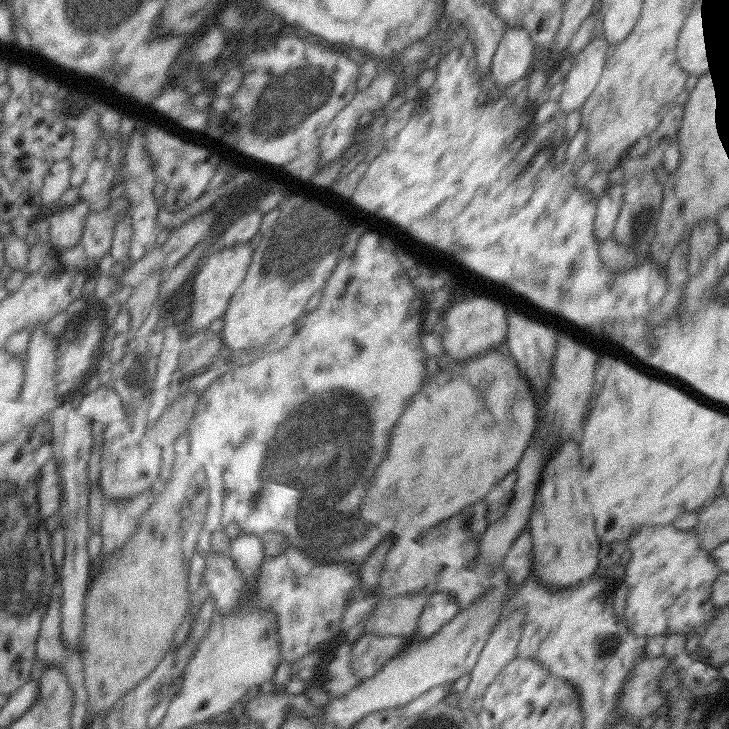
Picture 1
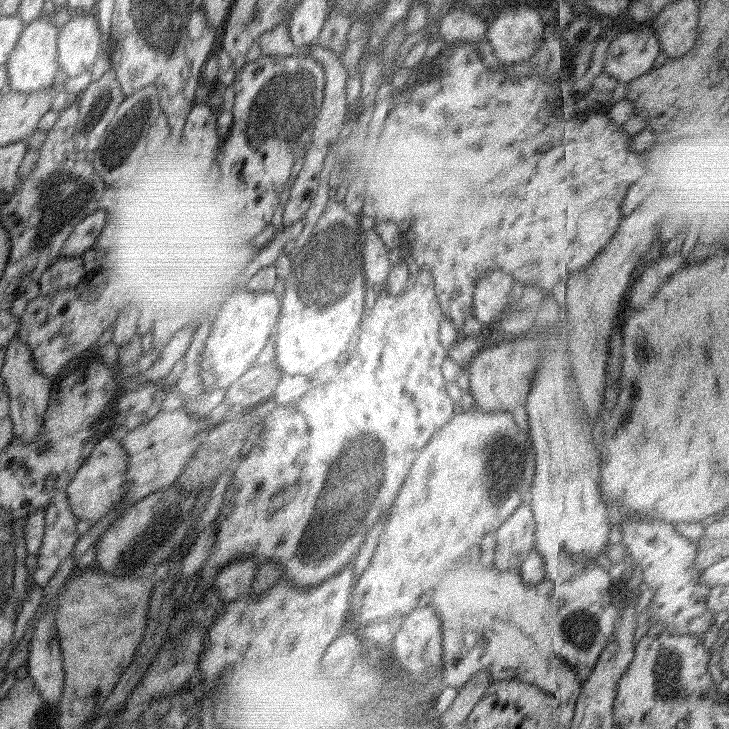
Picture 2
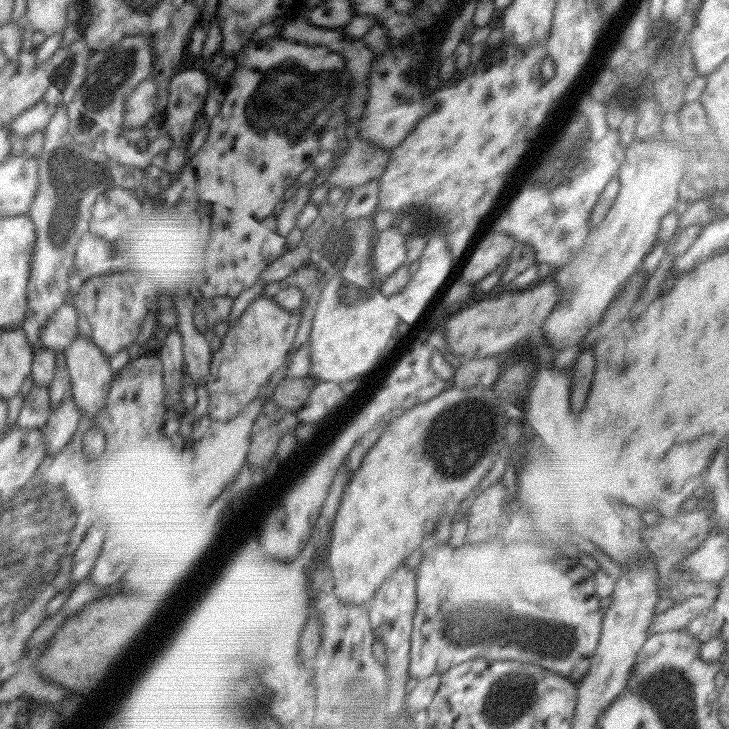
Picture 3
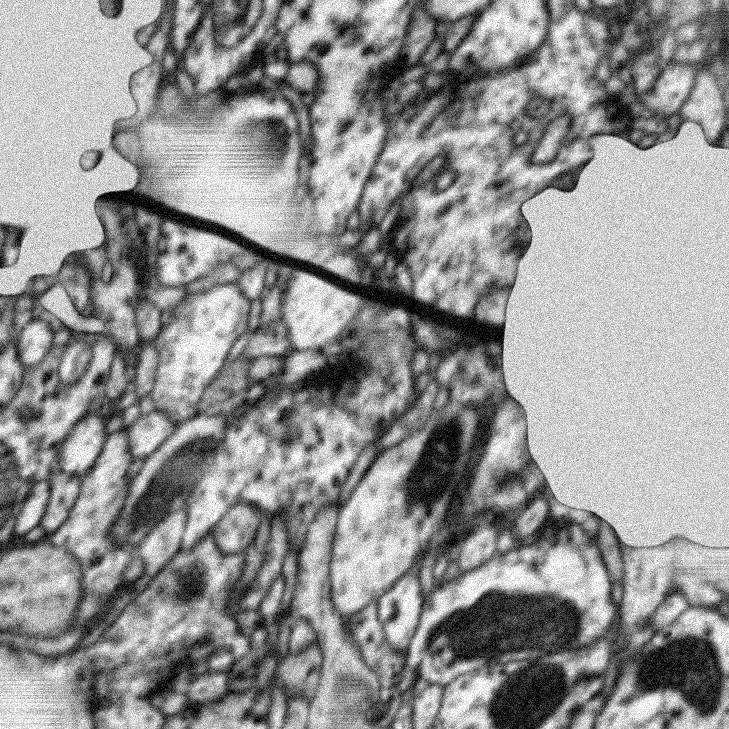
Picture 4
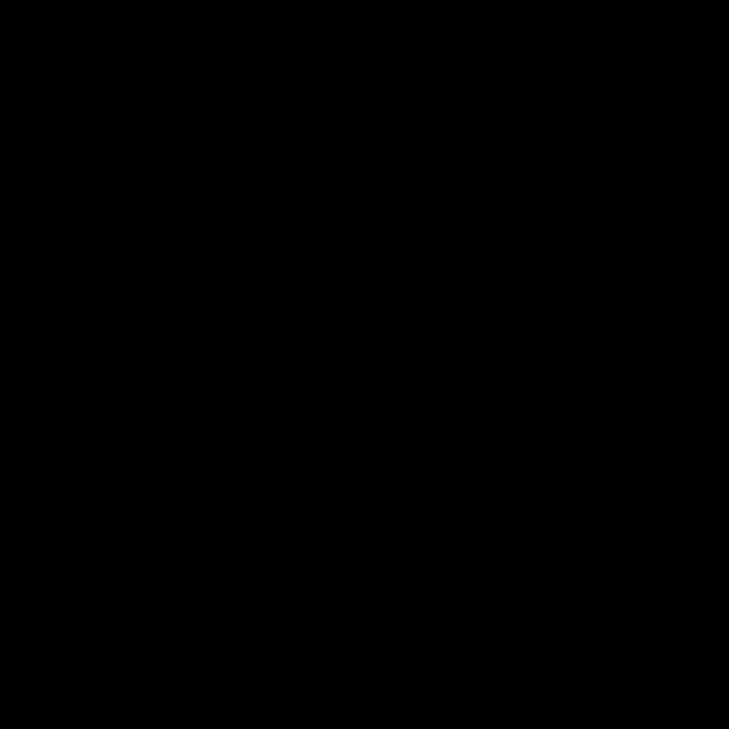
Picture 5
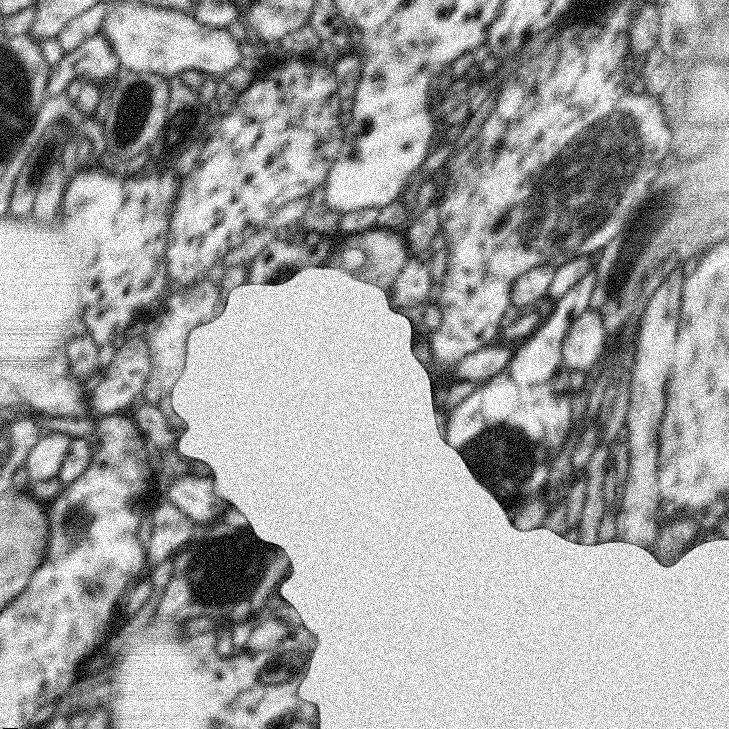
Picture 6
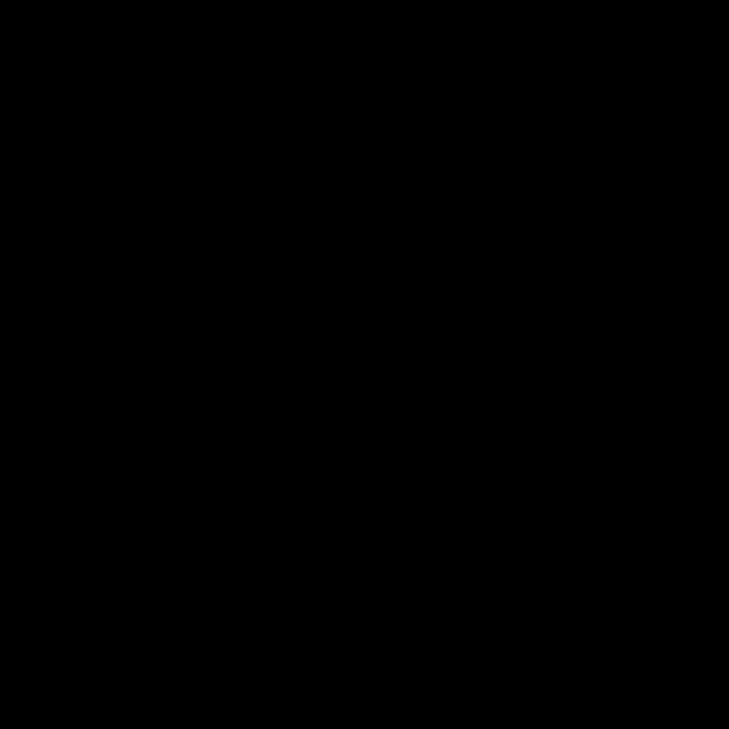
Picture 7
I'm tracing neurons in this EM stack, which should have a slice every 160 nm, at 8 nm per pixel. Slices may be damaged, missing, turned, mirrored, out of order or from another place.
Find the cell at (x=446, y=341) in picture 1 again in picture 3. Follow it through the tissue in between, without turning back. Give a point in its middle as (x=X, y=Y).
(x=504, y=319)

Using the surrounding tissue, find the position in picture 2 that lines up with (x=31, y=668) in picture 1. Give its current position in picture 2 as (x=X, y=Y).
(x=9, y=672)

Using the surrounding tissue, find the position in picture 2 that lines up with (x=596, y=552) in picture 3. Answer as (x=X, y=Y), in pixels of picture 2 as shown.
(x=611, y=535)

